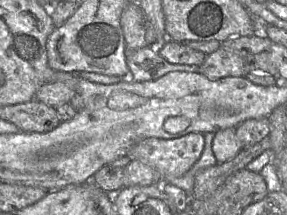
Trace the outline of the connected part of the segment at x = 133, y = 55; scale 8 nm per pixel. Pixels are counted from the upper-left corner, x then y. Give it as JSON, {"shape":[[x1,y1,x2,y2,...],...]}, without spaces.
{"shape":[[148,45,140,49,126,49,125,57,129,81,154,81,170,72,199,72,199,66,167,62]]}

